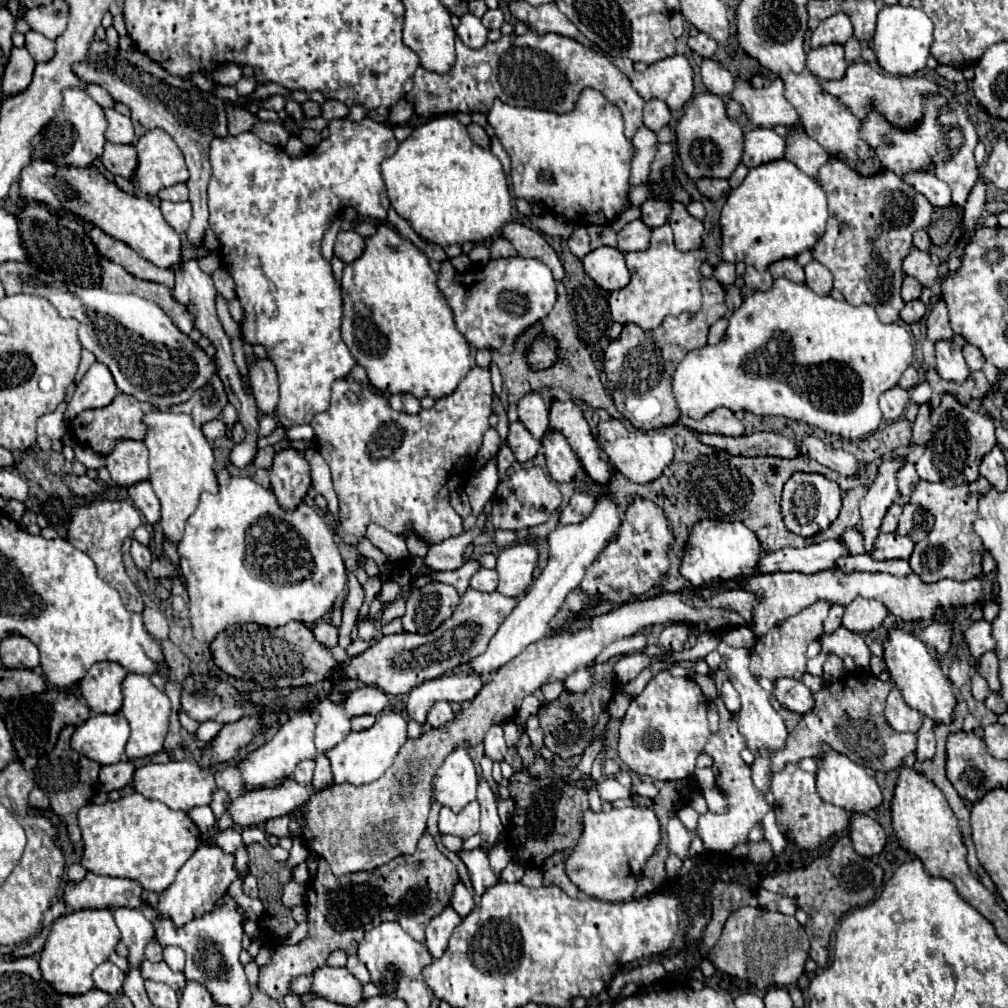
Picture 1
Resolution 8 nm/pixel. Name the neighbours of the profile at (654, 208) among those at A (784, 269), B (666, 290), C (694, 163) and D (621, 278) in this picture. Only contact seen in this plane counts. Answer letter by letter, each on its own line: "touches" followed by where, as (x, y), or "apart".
A: apart
B: touches (659, 226)
C: apart
D: apart

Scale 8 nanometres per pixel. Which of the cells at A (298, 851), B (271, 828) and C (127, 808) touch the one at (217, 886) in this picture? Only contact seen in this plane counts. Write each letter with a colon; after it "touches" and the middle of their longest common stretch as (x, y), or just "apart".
A: apart
B: apart
C: touches (175, 875)

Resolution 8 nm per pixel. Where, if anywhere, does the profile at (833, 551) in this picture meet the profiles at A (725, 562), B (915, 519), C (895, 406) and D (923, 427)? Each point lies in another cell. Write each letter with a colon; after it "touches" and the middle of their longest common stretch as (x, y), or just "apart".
A: touches (759, 562)
B: apart
C: apart
D: apart

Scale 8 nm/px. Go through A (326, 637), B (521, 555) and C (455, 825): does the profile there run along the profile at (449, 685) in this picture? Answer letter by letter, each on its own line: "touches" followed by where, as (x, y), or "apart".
A: apart
B: apart
C: apart

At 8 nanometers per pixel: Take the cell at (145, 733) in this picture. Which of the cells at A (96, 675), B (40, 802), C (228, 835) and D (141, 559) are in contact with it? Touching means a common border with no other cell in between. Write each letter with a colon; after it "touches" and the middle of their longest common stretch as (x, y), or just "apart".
A: touches (121, 691)
B: apart
C: apart
D: apart

